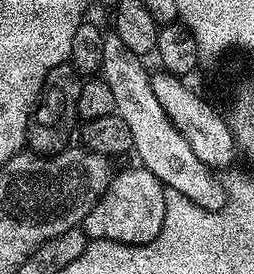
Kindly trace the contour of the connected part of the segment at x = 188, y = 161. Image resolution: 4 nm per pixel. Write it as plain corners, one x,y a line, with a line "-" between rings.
115,34
104,37
102,42
102,62
99,69
100,79
111,86
111,94
115,97
117,107
115,115
127,122
127,130
131,130
133,152
138,156
140,167
146,168
159,182
166,185
169,192
183,194
183,198
191,198
195,206
207,212
218,212
225,207
227,196
225,188
216,180
214,169
208,168
187,146
187,138
179,134
167,116
167,110
160,105
155,96
150,69
145,69
142,57
135,55

